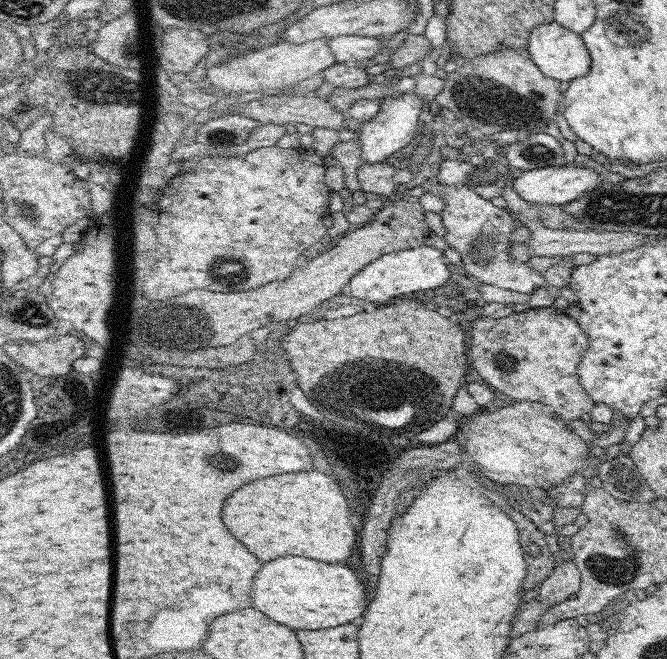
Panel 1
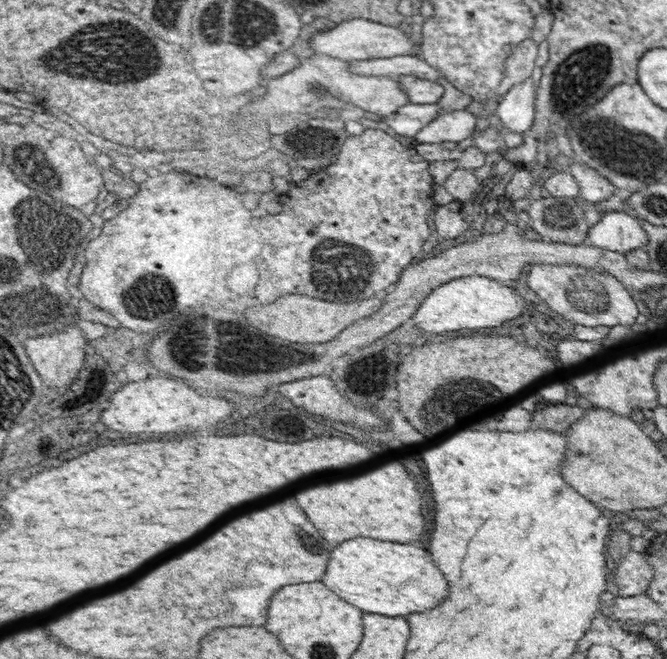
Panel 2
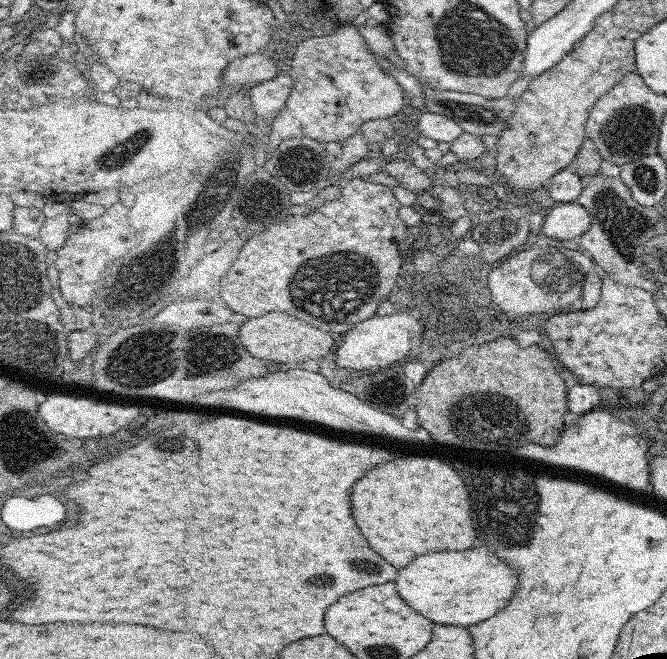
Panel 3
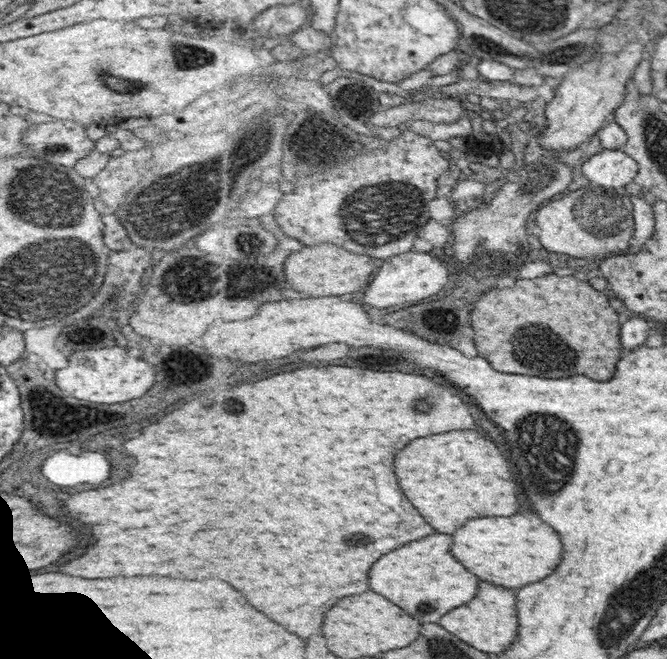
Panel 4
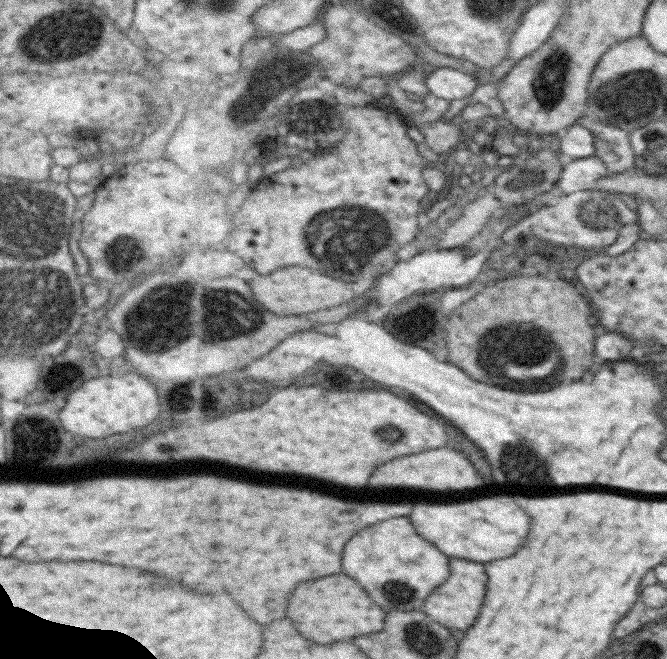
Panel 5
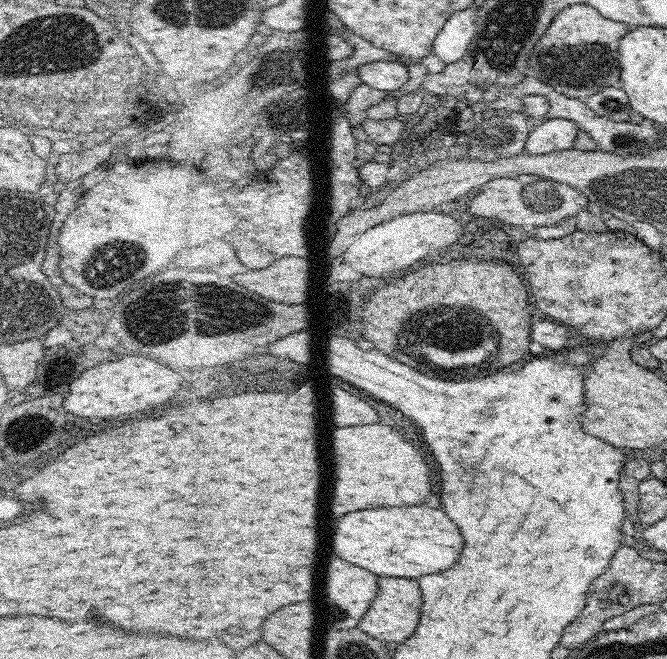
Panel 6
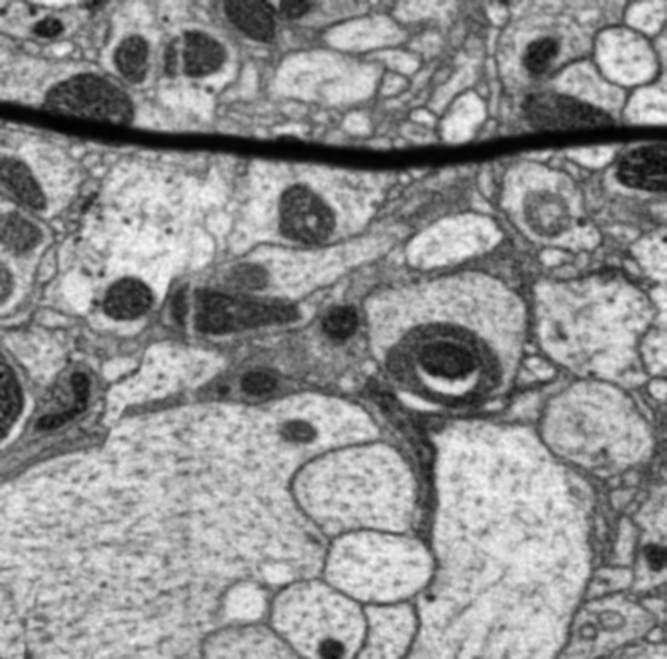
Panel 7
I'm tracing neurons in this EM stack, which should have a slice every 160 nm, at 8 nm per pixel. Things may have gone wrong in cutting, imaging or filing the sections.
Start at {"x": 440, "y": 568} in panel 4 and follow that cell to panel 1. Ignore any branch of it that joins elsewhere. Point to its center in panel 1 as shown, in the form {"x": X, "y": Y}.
{"x": 259, "y": 653}

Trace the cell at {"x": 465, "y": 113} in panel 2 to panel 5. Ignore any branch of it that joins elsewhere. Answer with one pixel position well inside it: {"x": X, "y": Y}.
{"x": 448, "y": 83}

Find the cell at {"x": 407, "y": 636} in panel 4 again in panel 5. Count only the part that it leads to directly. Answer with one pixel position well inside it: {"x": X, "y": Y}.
{"x": 336, "y": 609}

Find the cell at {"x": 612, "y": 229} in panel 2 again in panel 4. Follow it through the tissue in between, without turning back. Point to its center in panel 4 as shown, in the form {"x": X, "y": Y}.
{"x": 613, "y": 170}

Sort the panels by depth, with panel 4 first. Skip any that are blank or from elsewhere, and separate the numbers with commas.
4, 3, 5, 6, 2, 7, 1

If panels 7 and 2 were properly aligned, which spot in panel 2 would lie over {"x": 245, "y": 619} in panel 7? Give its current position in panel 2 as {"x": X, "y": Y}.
{"x": 227, "y": 617}

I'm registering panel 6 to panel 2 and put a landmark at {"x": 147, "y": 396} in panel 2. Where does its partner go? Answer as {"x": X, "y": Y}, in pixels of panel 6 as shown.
{"x": 130, "y": 371}

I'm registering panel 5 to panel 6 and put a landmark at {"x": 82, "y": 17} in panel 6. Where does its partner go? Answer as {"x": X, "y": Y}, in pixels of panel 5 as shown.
{"x": 104, "y": 8}

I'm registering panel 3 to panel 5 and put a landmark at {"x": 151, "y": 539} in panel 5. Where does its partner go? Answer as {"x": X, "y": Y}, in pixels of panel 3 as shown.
{"x": 120, "y": 599}

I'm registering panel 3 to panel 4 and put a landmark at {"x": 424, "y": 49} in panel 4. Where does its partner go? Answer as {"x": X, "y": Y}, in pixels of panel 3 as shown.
{"x": 379, "y": 112}

